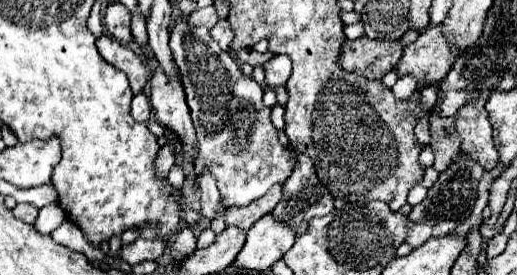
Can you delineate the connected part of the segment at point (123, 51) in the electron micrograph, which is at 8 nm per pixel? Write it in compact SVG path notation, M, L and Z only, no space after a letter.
M101 35L97 39L97 49L107 63L111 63L113 67L117 67L119 71L123 71L129 77L129 85L135 95L143 91L145 83L149 81L151 71L143 65L141 57L135 51L131 51L127 45L123 45L121 41L107 37L107 35Z

